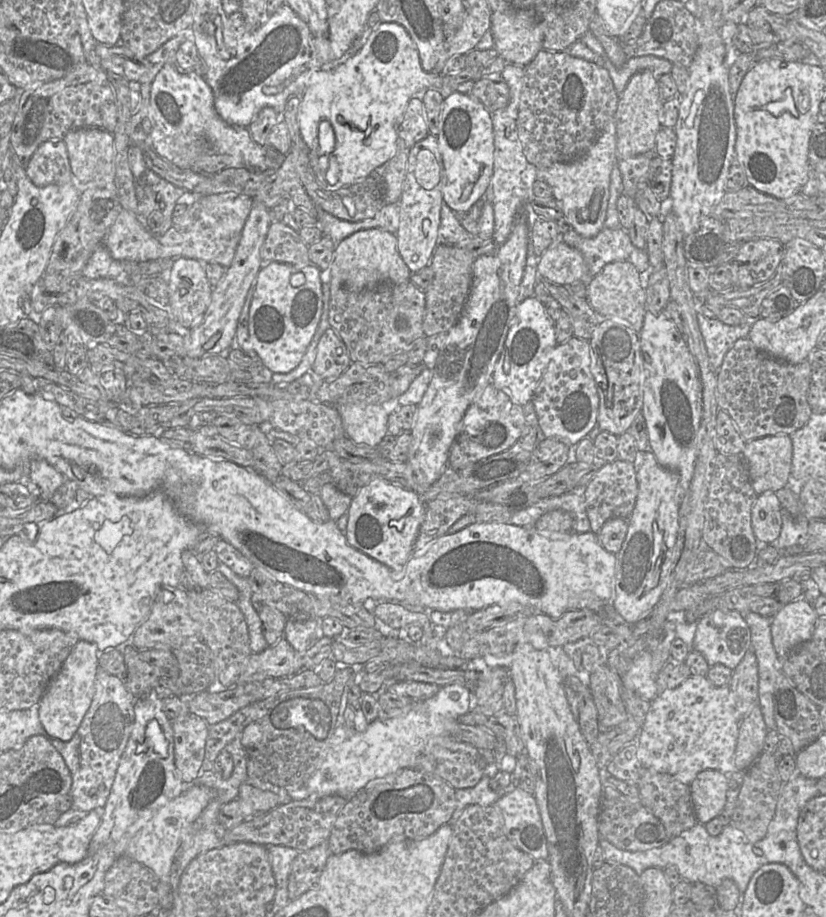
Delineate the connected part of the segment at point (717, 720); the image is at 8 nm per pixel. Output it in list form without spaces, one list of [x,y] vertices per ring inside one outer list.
[[[691,675],[680,686],[659,694],[652,702],[636,739],[637,757],[643,768],[667,773],[690,785],[698,773],[713,769],[728,774],[737,771],[734,759],[740,720],[729,686],[714,685],[706,676]]]

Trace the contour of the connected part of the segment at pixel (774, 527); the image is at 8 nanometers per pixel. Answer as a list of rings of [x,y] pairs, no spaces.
[[[776,493],[757,495],[751,508],[751,524],[760,543],[770,544],[777,540],[782,527],[782,506]]]

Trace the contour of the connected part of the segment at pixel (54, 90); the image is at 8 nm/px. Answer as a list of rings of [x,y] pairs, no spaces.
[[[85,63],[61,79],[33,86],[29,89],[23,89],[11,130],[10,150],[17,156],[25,168],[36,149],[47,140],[64,139],[68,132],[82,127],[100,128],[113,134],[116,124],[117,106],[105,71]]]

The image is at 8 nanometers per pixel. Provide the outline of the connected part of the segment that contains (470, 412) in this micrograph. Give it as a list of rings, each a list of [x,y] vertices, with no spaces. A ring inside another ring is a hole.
[[[489,383],[464,414],[449,451],[448,465],[458,471],[471,463],[507,450],[518,441],[525,424],[523,406],[514,402],[508,393]]]

